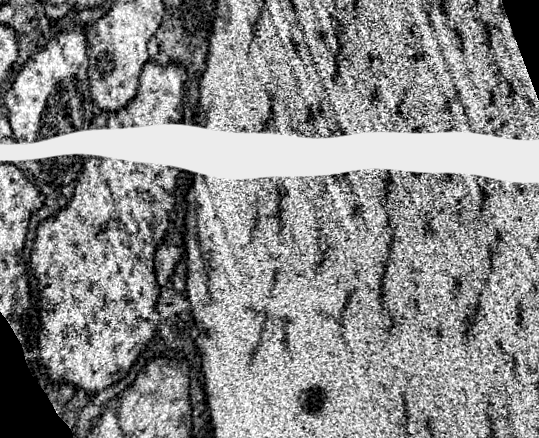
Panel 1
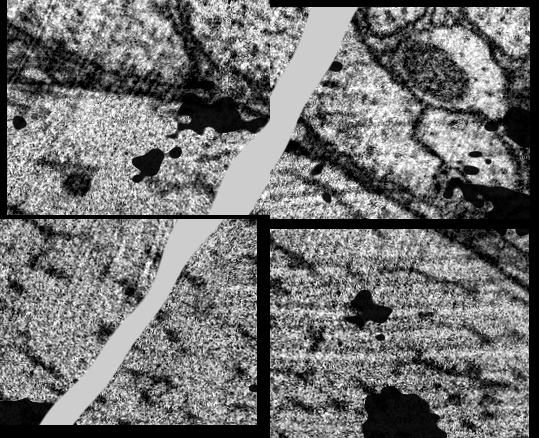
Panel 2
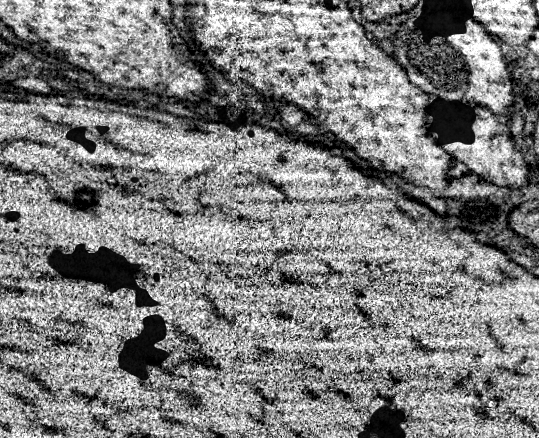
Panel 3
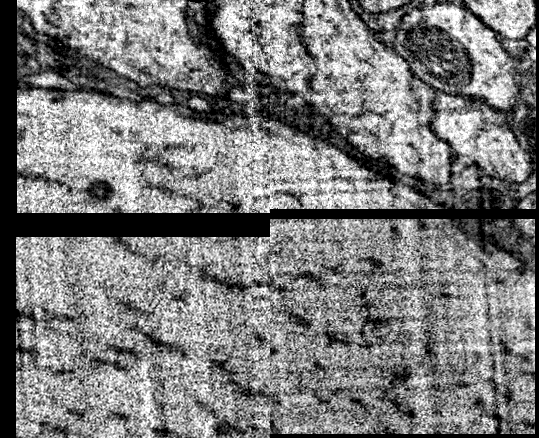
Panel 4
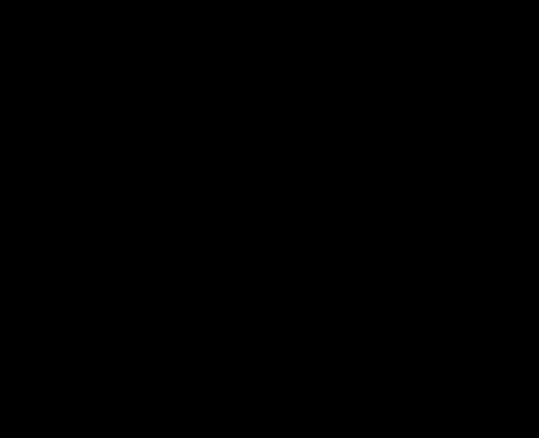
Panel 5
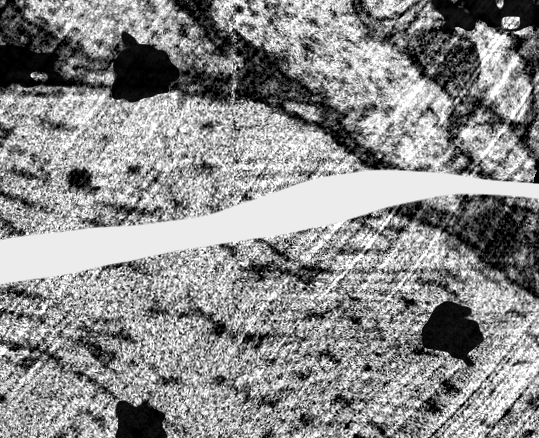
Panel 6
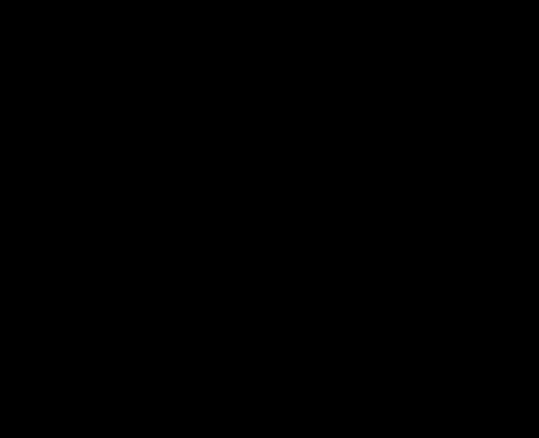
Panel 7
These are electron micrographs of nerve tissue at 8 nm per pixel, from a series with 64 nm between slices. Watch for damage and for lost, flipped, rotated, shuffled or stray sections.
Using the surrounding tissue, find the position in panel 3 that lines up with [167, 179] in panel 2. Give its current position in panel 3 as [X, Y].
[182, 197]

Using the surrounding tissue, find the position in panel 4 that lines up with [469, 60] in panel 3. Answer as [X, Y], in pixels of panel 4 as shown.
[466, 50]

